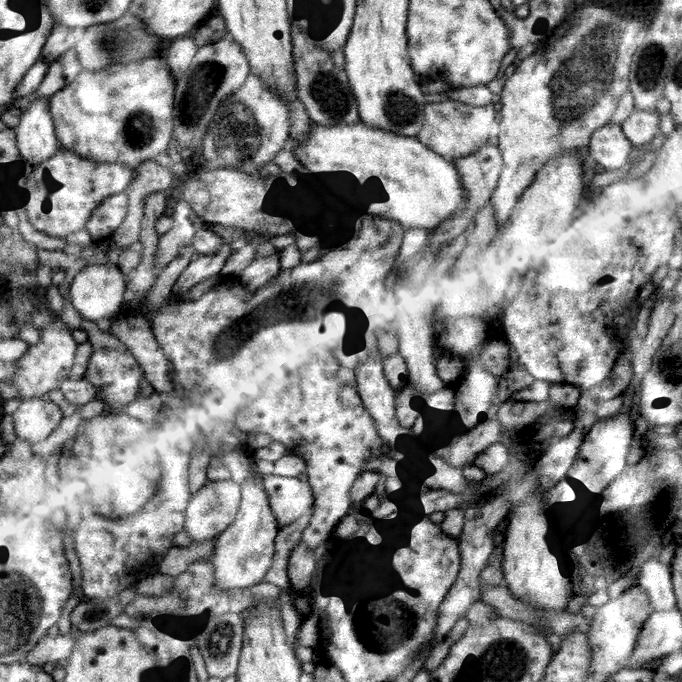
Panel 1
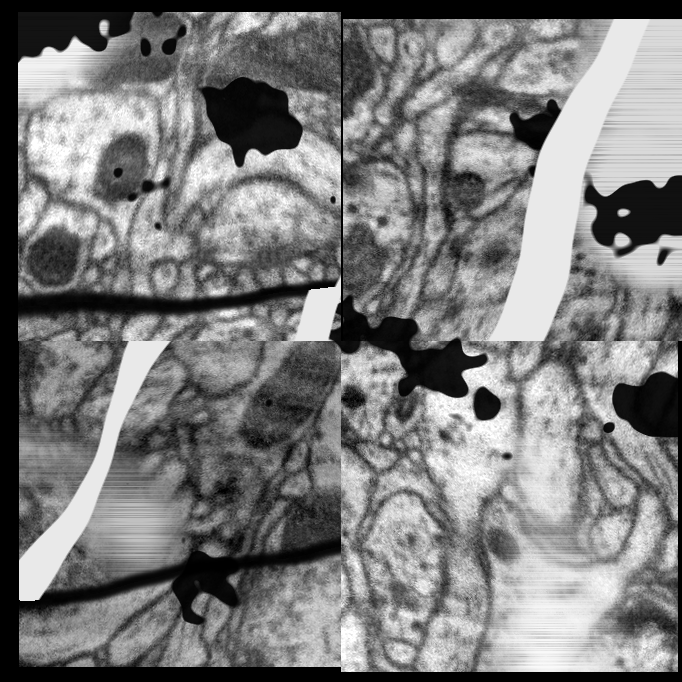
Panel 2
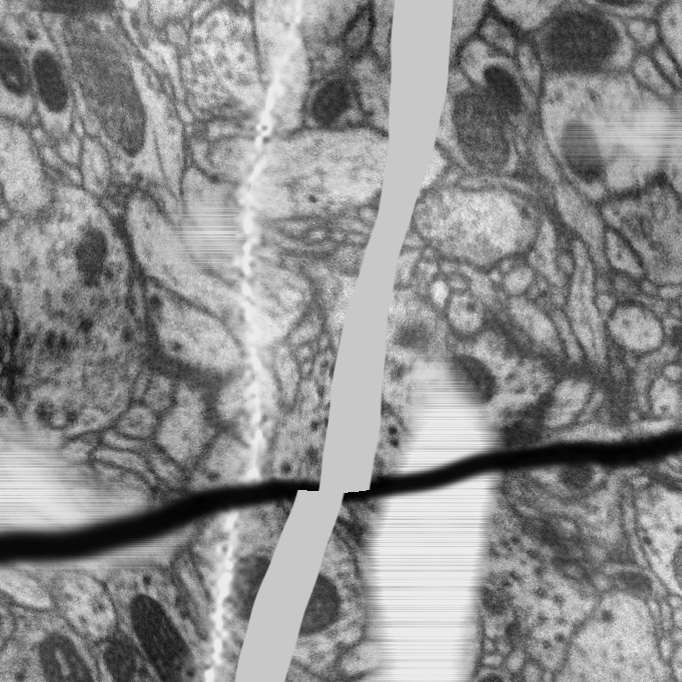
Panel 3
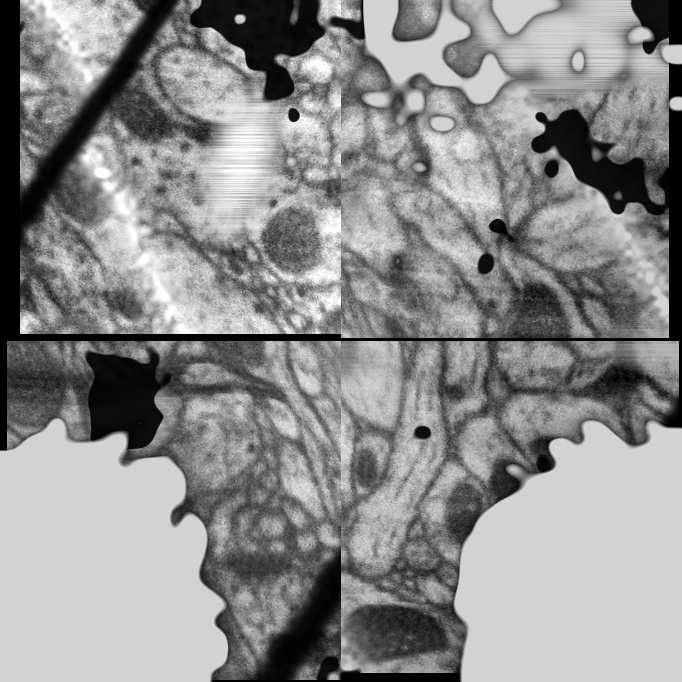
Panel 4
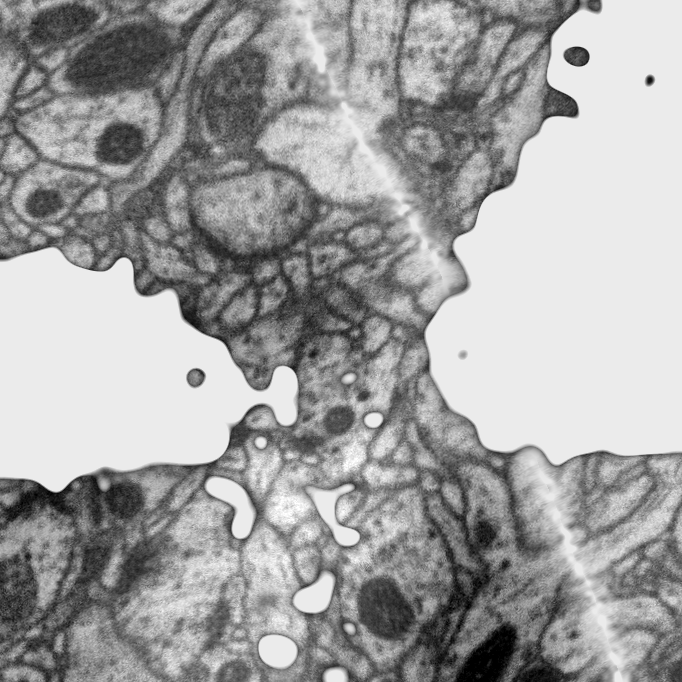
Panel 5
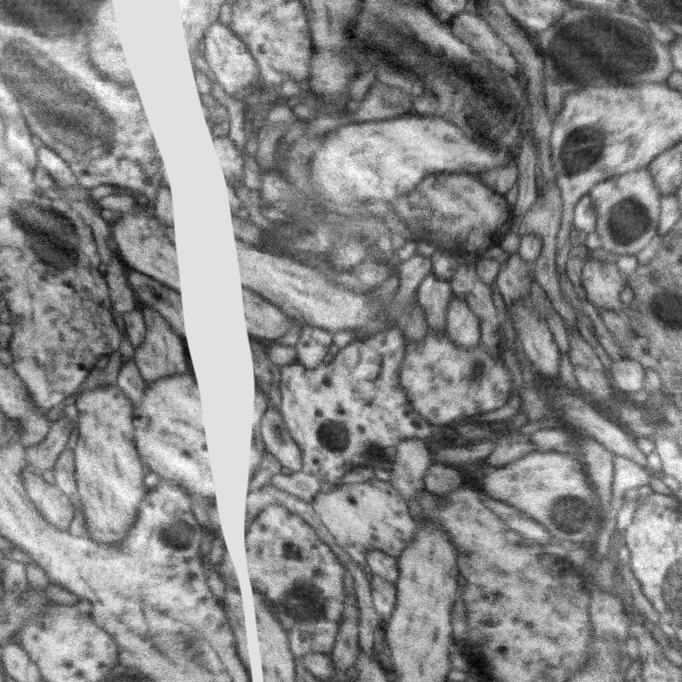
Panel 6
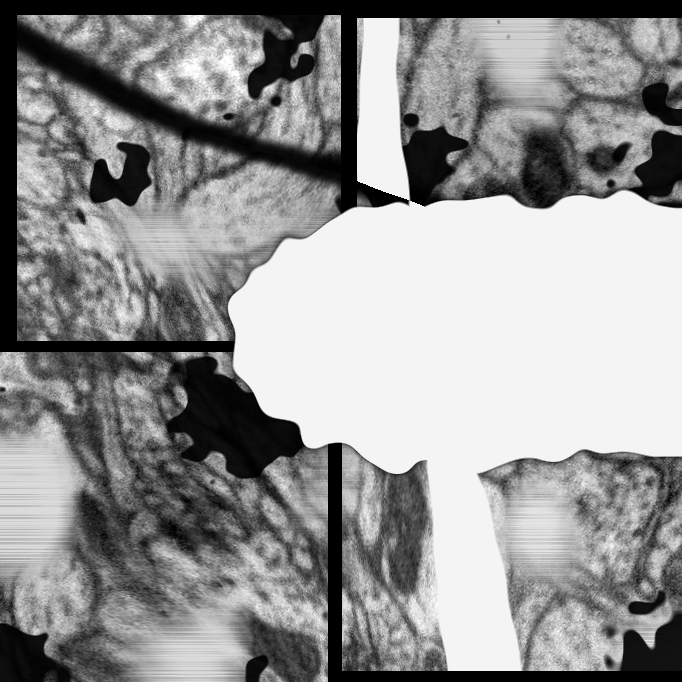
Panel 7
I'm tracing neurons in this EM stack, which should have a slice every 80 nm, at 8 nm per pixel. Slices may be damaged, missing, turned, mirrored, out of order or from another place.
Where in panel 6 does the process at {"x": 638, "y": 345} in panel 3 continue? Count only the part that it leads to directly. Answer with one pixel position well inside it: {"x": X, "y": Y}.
{"x": 600, "y": 284}

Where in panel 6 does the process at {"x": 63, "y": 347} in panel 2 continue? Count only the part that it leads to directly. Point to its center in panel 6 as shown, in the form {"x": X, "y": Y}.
{"x": 267, "y": 16}

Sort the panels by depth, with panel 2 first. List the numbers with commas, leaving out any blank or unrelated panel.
2, 6, 5, 3, 1, 7, 4

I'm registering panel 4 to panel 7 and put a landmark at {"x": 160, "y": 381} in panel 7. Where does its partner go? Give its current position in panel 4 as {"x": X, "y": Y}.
{"x": 242, "y": 395}

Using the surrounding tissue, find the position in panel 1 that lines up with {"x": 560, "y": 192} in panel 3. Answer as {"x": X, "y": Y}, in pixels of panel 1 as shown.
{"x": 166, "y": 168}

